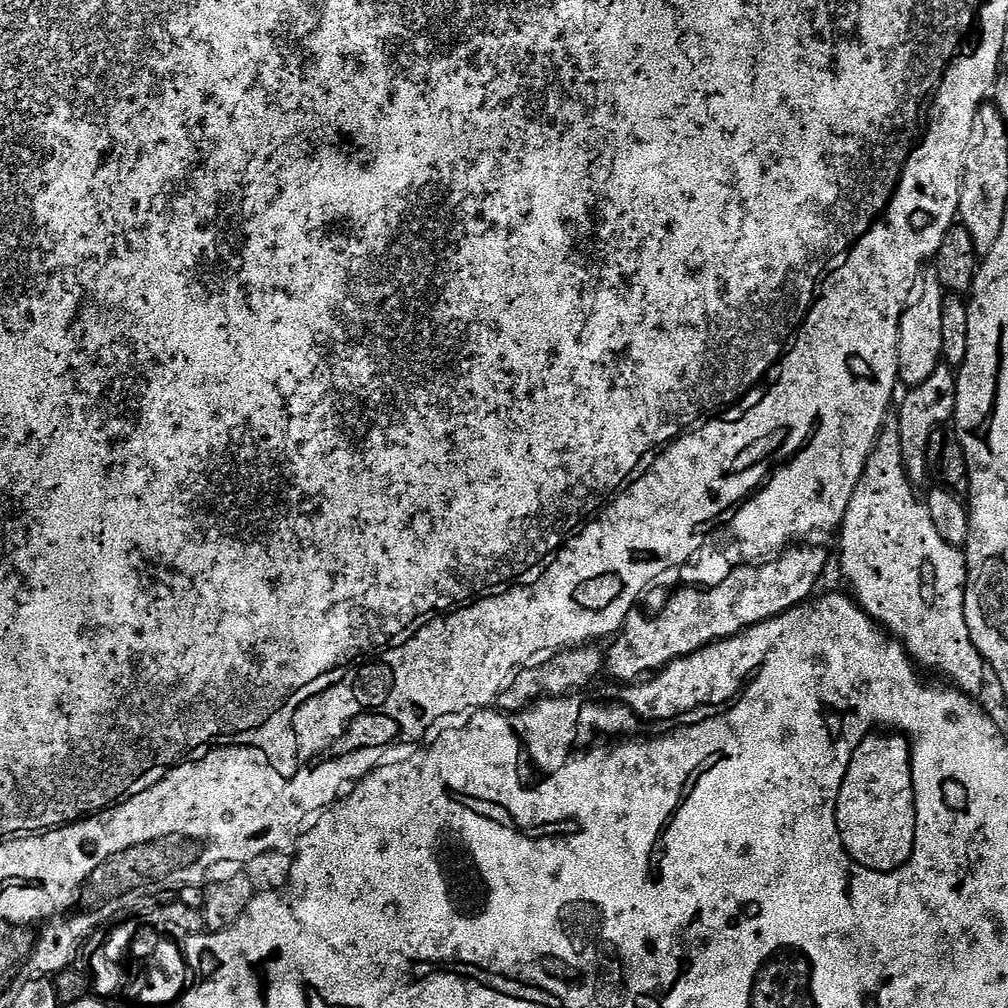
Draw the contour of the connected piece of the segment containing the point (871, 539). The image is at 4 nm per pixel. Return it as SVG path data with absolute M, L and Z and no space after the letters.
M895 422L885 423L862 470L862 478L850 498L844 522L838 529L840 568L852 587L851 595L864 613L895 636L921 669L937 668L942 675L949 676L944 678L960 691L976 694L984 684L986 662L974 646L966 626L964 587L968 585L968 562L959 547L942 538L931 521L927 503L921 497L919 500L915 491L917 489L902 462L898 426Z

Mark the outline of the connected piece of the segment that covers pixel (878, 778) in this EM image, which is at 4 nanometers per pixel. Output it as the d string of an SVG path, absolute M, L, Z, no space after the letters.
M896 732L869 733L851 756L839 802L836 807L836 824L843 846L856 864L872 872L894 872L907 864L916 841L916 803L912 778L912 747L908 738Z

